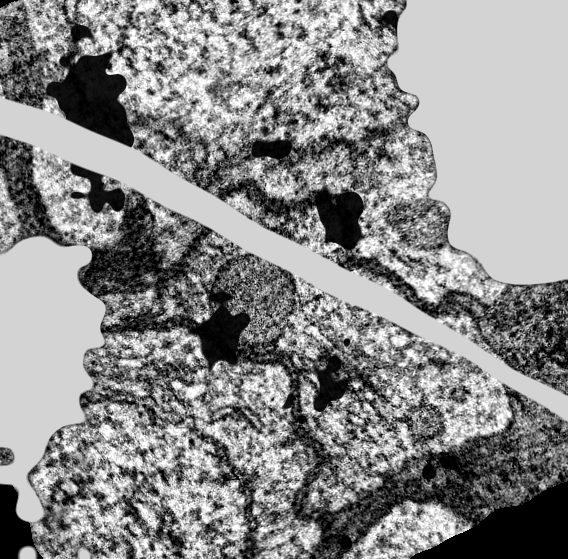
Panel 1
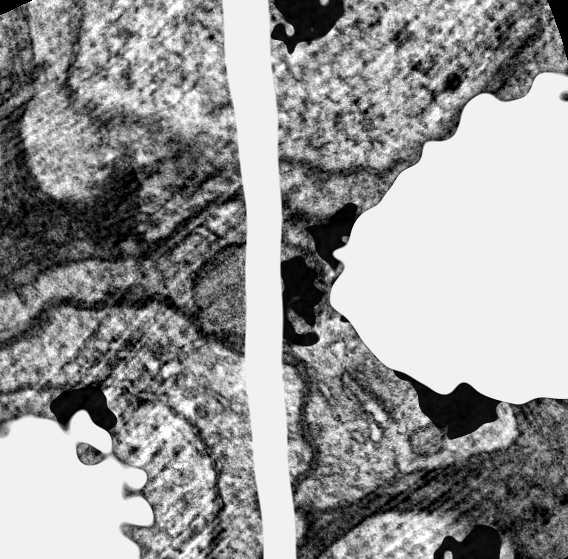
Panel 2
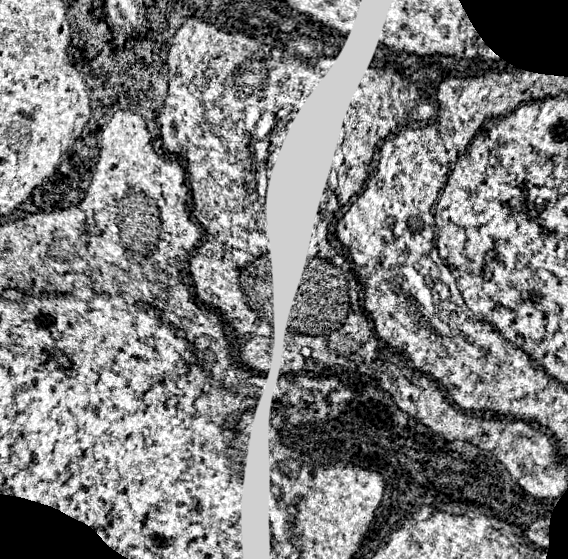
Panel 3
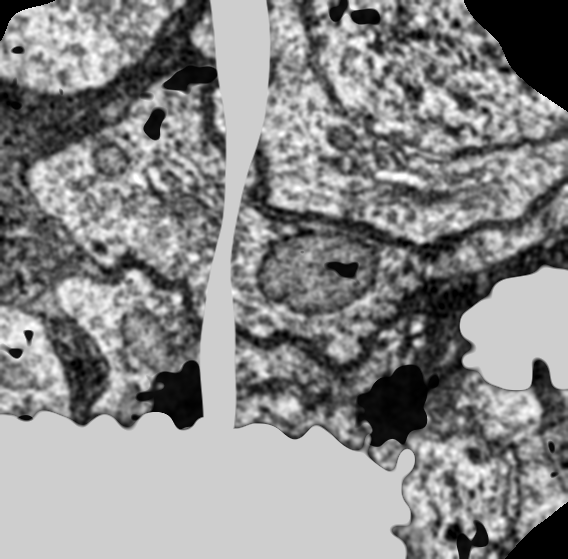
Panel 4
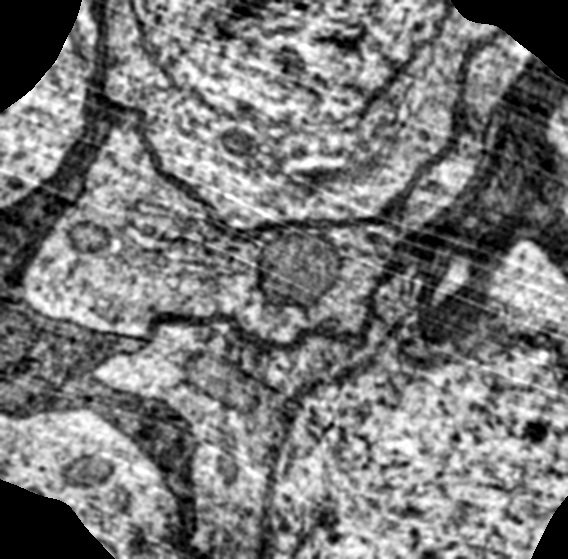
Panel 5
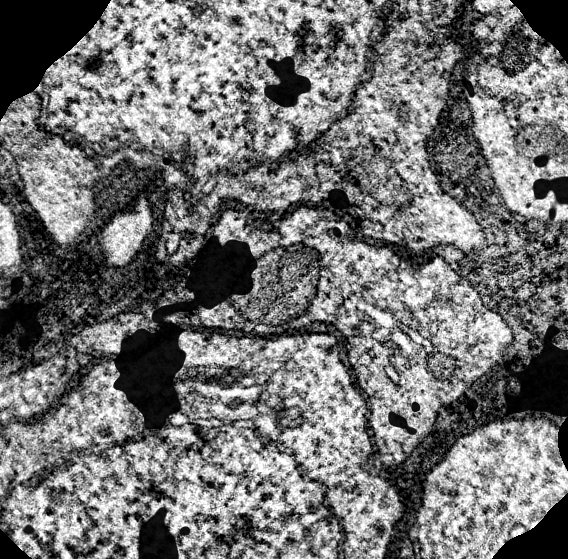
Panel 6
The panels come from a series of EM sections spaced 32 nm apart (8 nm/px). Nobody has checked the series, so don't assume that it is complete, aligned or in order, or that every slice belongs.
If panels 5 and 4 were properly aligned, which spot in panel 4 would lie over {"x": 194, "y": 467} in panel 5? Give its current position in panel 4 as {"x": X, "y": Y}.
{"x": 98, "y": 403}

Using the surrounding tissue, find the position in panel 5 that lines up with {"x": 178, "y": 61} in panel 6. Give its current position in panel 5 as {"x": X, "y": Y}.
{"x": 457, "y": 455}

